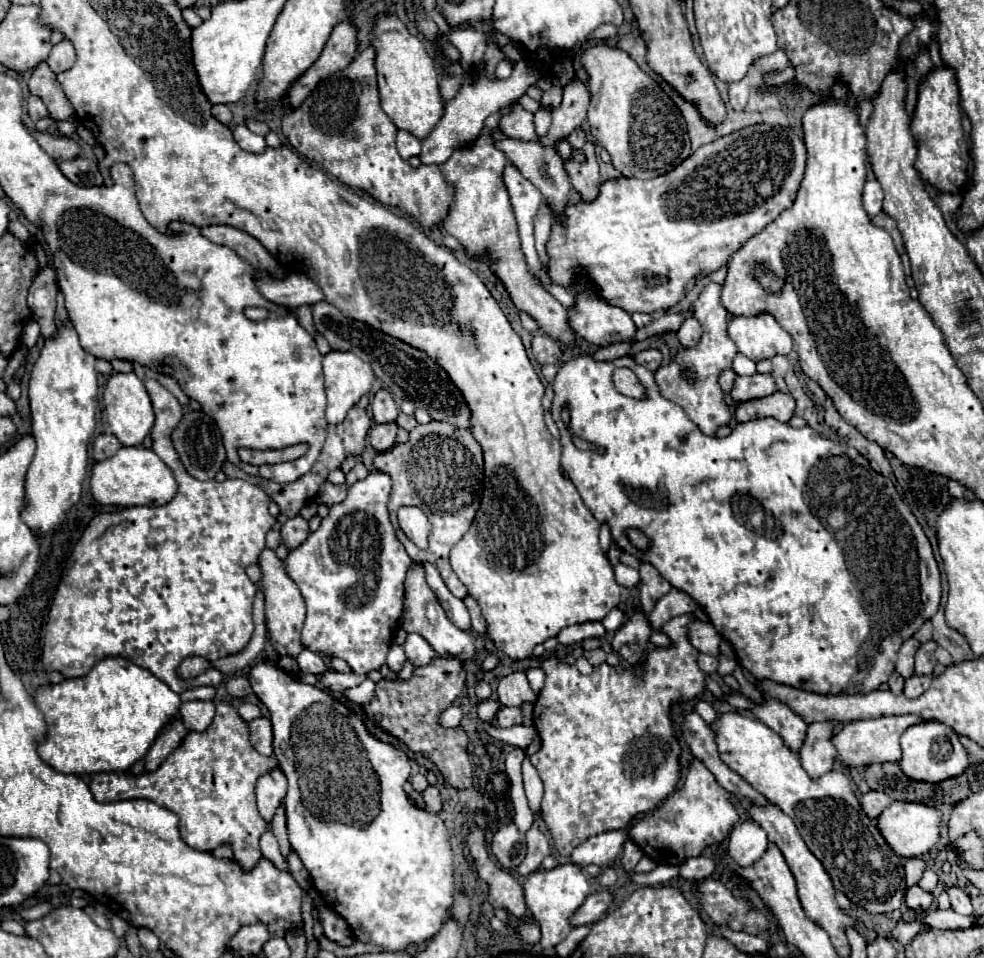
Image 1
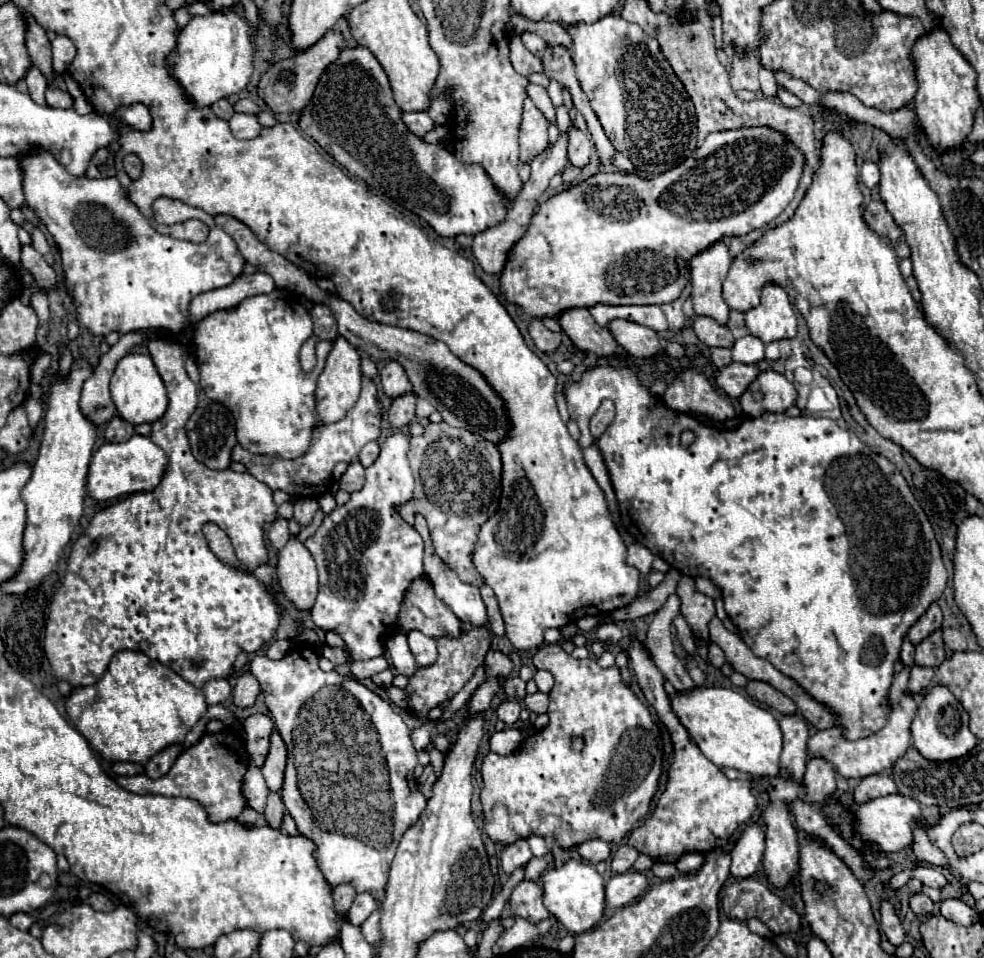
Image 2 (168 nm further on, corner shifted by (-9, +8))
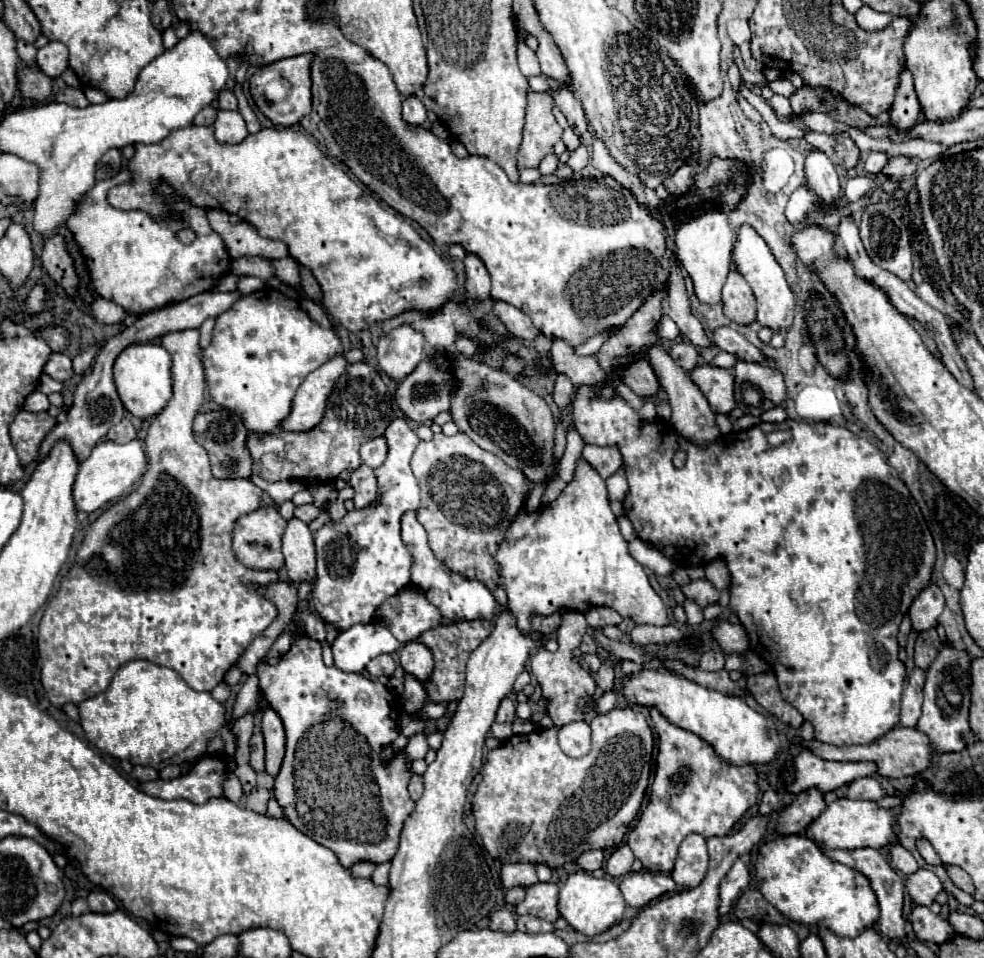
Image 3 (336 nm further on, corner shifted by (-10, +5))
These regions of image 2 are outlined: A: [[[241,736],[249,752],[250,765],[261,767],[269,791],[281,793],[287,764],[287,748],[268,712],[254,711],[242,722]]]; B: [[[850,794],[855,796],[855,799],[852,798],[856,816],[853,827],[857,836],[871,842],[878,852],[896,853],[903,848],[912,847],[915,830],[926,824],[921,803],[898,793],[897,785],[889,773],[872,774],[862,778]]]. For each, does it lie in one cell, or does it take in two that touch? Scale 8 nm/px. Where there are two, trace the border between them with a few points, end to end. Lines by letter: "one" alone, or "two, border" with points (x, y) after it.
A: two, border (276, 731), (270, 735), (268, 753), (264, 762), (259, 766)
B: two, border (898, 793), (874, 797), (869, 801), (855, 805)

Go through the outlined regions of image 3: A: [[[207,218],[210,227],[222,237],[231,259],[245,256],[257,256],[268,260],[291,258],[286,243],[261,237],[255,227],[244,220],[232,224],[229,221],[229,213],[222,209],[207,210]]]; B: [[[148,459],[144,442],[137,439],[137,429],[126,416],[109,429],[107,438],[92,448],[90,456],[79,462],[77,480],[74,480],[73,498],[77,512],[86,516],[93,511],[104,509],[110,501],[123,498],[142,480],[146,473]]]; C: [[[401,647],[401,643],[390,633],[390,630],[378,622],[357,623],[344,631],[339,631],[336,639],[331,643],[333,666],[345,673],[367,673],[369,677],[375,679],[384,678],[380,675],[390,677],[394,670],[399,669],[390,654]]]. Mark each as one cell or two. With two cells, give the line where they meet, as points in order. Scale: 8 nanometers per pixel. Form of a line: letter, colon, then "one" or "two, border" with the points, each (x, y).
A: one
B: two, border (136, 438), (122, 443), (106, 439)
C: two, border (389, 654), (386, 652), (378, 654), (365, 667), (365, 672)

